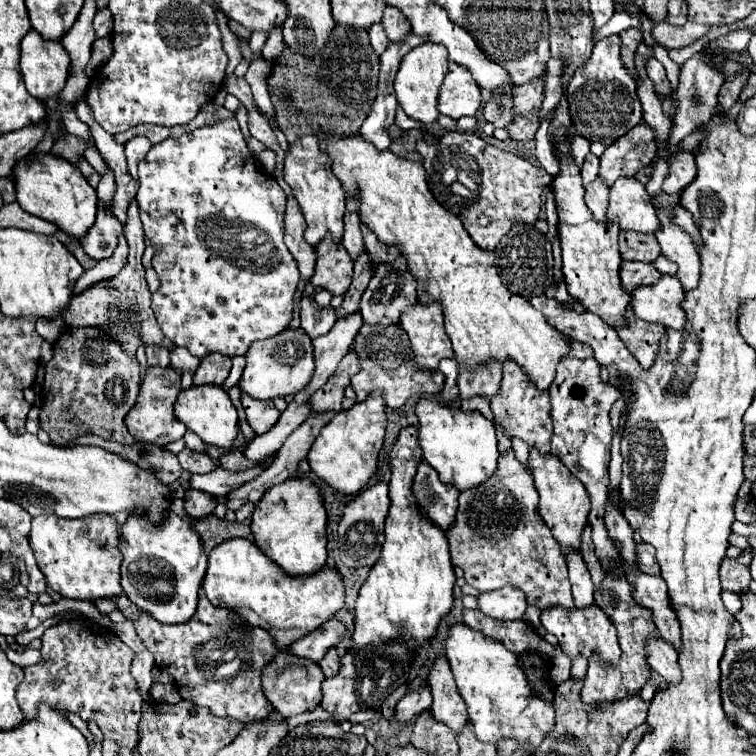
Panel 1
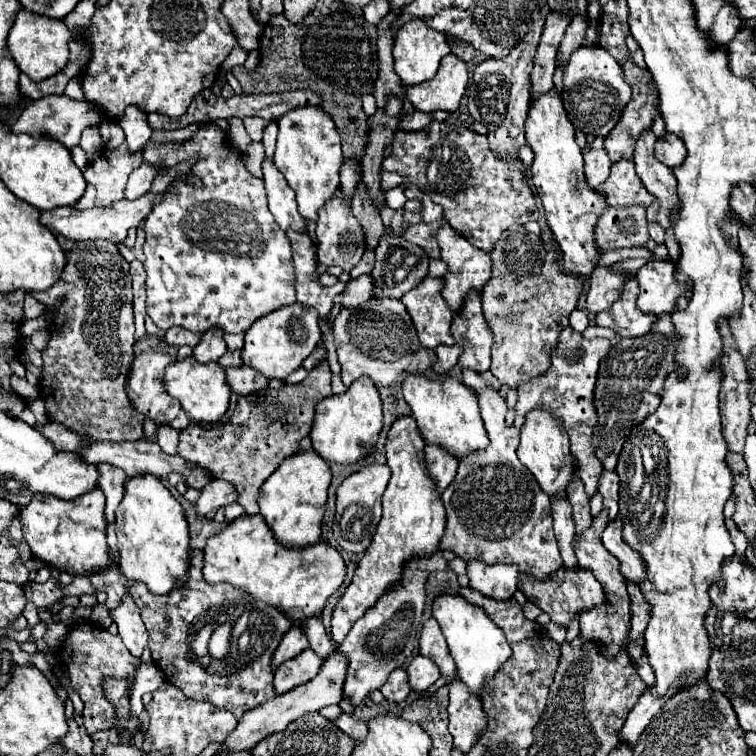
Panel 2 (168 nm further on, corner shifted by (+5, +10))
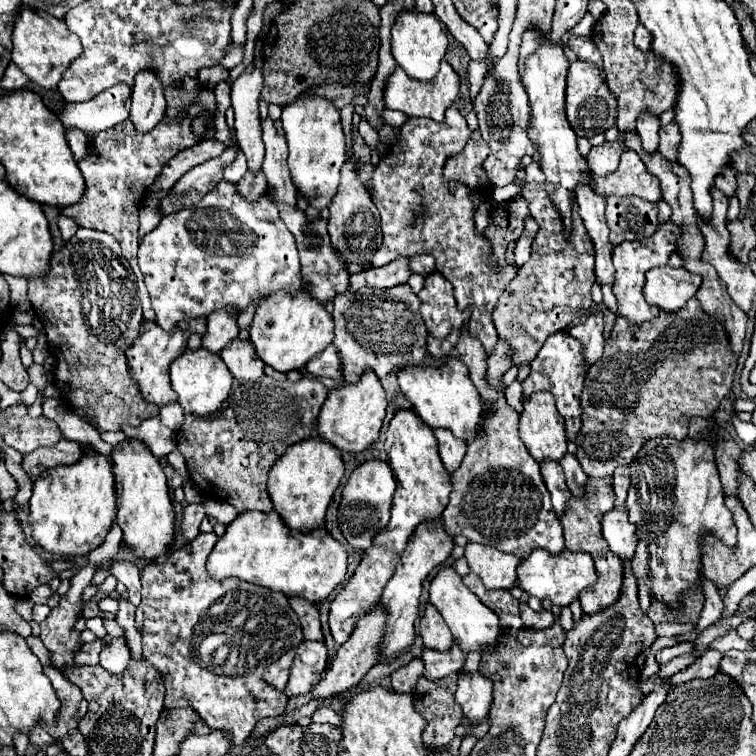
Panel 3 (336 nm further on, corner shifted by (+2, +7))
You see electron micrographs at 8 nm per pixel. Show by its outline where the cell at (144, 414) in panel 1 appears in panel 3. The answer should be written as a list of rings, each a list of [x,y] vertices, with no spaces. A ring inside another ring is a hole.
[[[143,320],[137,342],[127,350],[127,362],[131,366],[131,378],[137,382],[143,400],[147,400],[147,402],[151,402],[159,408],[167,406],[167,404],[173,404],[177,400],[177,394],[173,392],[173,388],[169,384],[169,364],[177,356],[181,356],[185,352],[185,348],[187,348],[187,344],[185,344],[185,336],[183,336],[181,330],[165,332],[155,322],[145,322]]]

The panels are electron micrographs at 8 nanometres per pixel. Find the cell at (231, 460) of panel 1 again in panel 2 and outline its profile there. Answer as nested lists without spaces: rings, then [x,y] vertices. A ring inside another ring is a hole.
[[[322,363],[312,369],[302,383],[284,385],[280,391],[268,387],[262,393],[238,397],[238,405],[224,425],[190,423],[184,431],[180,431],[180,455],[186,461],[206,469],[212,477],[232,483],[238,491],[236,503],[240,503],[248,515],[256,515],[260,485],[286,457],[298,453],[300,441],[312,429],[316,405],[332,395],[330,377],[332,371],[328,363]]]

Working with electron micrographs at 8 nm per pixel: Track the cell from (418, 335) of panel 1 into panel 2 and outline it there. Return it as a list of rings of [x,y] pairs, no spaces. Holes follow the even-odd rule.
[[[426,277],[402,297],[402,303],[406,305],[424,347],[434,349],[436,345],[454,345],[450,333],[452,313],[442,297],[442,277]]]

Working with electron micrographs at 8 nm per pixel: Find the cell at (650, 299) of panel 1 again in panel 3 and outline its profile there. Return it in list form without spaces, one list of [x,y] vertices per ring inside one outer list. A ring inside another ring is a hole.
[[[657,266],[651,268],[645,278],[645,300],[665,312],[677,312],[683,308],[701,286],[701,276],[693,276],[685,268]]]

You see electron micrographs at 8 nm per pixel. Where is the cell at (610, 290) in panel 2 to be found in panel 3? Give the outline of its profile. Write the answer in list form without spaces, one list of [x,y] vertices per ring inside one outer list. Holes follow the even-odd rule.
[[[593,310],[589,314],[589,318],[585,320],[585,324],[579,326],[571,326],[571,336],[577,336],[577,340],[581,340],[585,344],[585,360],[589,360],[591,364],[597,362],[601,358],[603,352],[603,310]]]

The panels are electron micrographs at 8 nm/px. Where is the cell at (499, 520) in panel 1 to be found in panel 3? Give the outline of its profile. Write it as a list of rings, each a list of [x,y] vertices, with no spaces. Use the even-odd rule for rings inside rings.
[[[463,326],[463,336],[457,344],[459,360],[469,368],[469,378],[479,390],[485,406],[485,424],[481,436],[467,444],[467,454],[457,472],[453,472],[453,492],[449,506],[443,512],[443,526],[449,536],[463,534],[469,542],[487,544],[505,554],[515,554],[525,560],[533,550],[543,548],[551,556],[565,550],[563,526],[553,516],[549,492],[541,480],[539,464],[529,456],[519,438],[519,412],[515,412],[503,392],[489,386],[485,368],[485,350],[473,340]]]

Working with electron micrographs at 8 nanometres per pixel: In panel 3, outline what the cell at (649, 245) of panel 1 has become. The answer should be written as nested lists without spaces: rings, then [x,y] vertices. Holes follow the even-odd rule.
[[[609,196],[605,220],[611,230],[609,242],[613,246],[629,240],[643,240],[657,230],[657,204],[637,196]]]

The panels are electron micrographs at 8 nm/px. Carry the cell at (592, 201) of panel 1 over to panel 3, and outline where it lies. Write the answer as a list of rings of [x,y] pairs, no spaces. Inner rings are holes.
[[[603,142],[601,146],[591,148],[591,152],[587,154],[587,162],[589,168],[595,176],[609,176],[611,172],[615,172],[617,164],[619,164],[619,156],[621,156],[621,148],[617,142]]]

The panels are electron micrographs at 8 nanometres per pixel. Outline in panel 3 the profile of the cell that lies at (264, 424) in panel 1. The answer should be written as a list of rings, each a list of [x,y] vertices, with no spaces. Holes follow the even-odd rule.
[[[237,338],[237,344],[231,344],[231,348],[225,348],[225,352],[221,352],[221,358],[235,380],[241,380],[241,382],[261,380],[265,374],[263,372],[265,364],[261,364],[261,358],[257,358],[257,354],[253,352],[253,346],[247,342],[241,342],[239,338]]]

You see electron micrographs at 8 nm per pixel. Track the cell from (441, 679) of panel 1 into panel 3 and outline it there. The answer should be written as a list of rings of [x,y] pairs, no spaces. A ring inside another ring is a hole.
[[[427,604],[421,618],[421,638],[423,638],[423,646],[429,650],[449,652],[453,646],[453,636],[447,624],[431,604]]]

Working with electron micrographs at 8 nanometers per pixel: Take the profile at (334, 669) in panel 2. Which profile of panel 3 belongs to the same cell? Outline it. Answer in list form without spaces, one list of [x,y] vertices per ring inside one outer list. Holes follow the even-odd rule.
[[[373,608],[373,612],[369,612],[363,620],[357,622],[353,636],[345,642],[345,646],[341,646],[337,650],[323,680],[315,686],[313,700],[327,700],[335,694],[341,694],[341,692],[357,686],[359,680],[377,664],[377,640],[381,640],[381,620],[385,620],[385,616],[381,616],[381,612],[377,612],[377,608]]]

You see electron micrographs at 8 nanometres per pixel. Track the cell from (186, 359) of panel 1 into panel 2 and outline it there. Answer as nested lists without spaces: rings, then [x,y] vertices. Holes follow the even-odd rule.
[[[174,327],[174,329],[168,329],[166,331],[166,337],[164,339],[166,339],[168,345],[176,345],[176,347],[190,345],[190,347],[194,347],[194,345],[198,345],[200,337],[202,337],[202,333],[190,333],[188,329]]]

